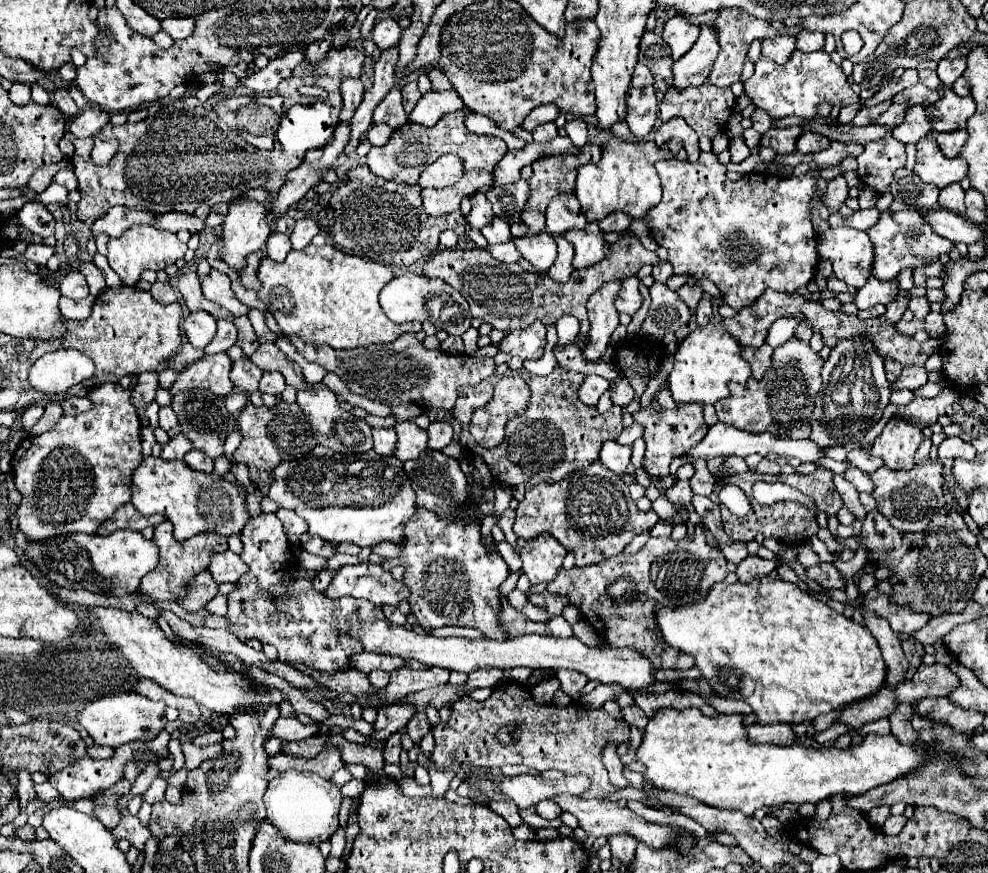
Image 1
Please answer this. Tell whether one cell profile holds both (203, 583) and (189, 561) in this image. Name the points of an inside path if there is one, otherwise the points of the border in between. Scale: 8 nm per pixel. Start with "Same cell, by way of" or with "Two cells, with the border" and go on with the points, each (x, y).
Two cells, with the border (180, 602), (188, 598), (190, 593), (190, 587), (188, 586), (188, 584), (190, 582), (193, 582), (194, 576), (197, 576), (199, 573), (208, 570)

